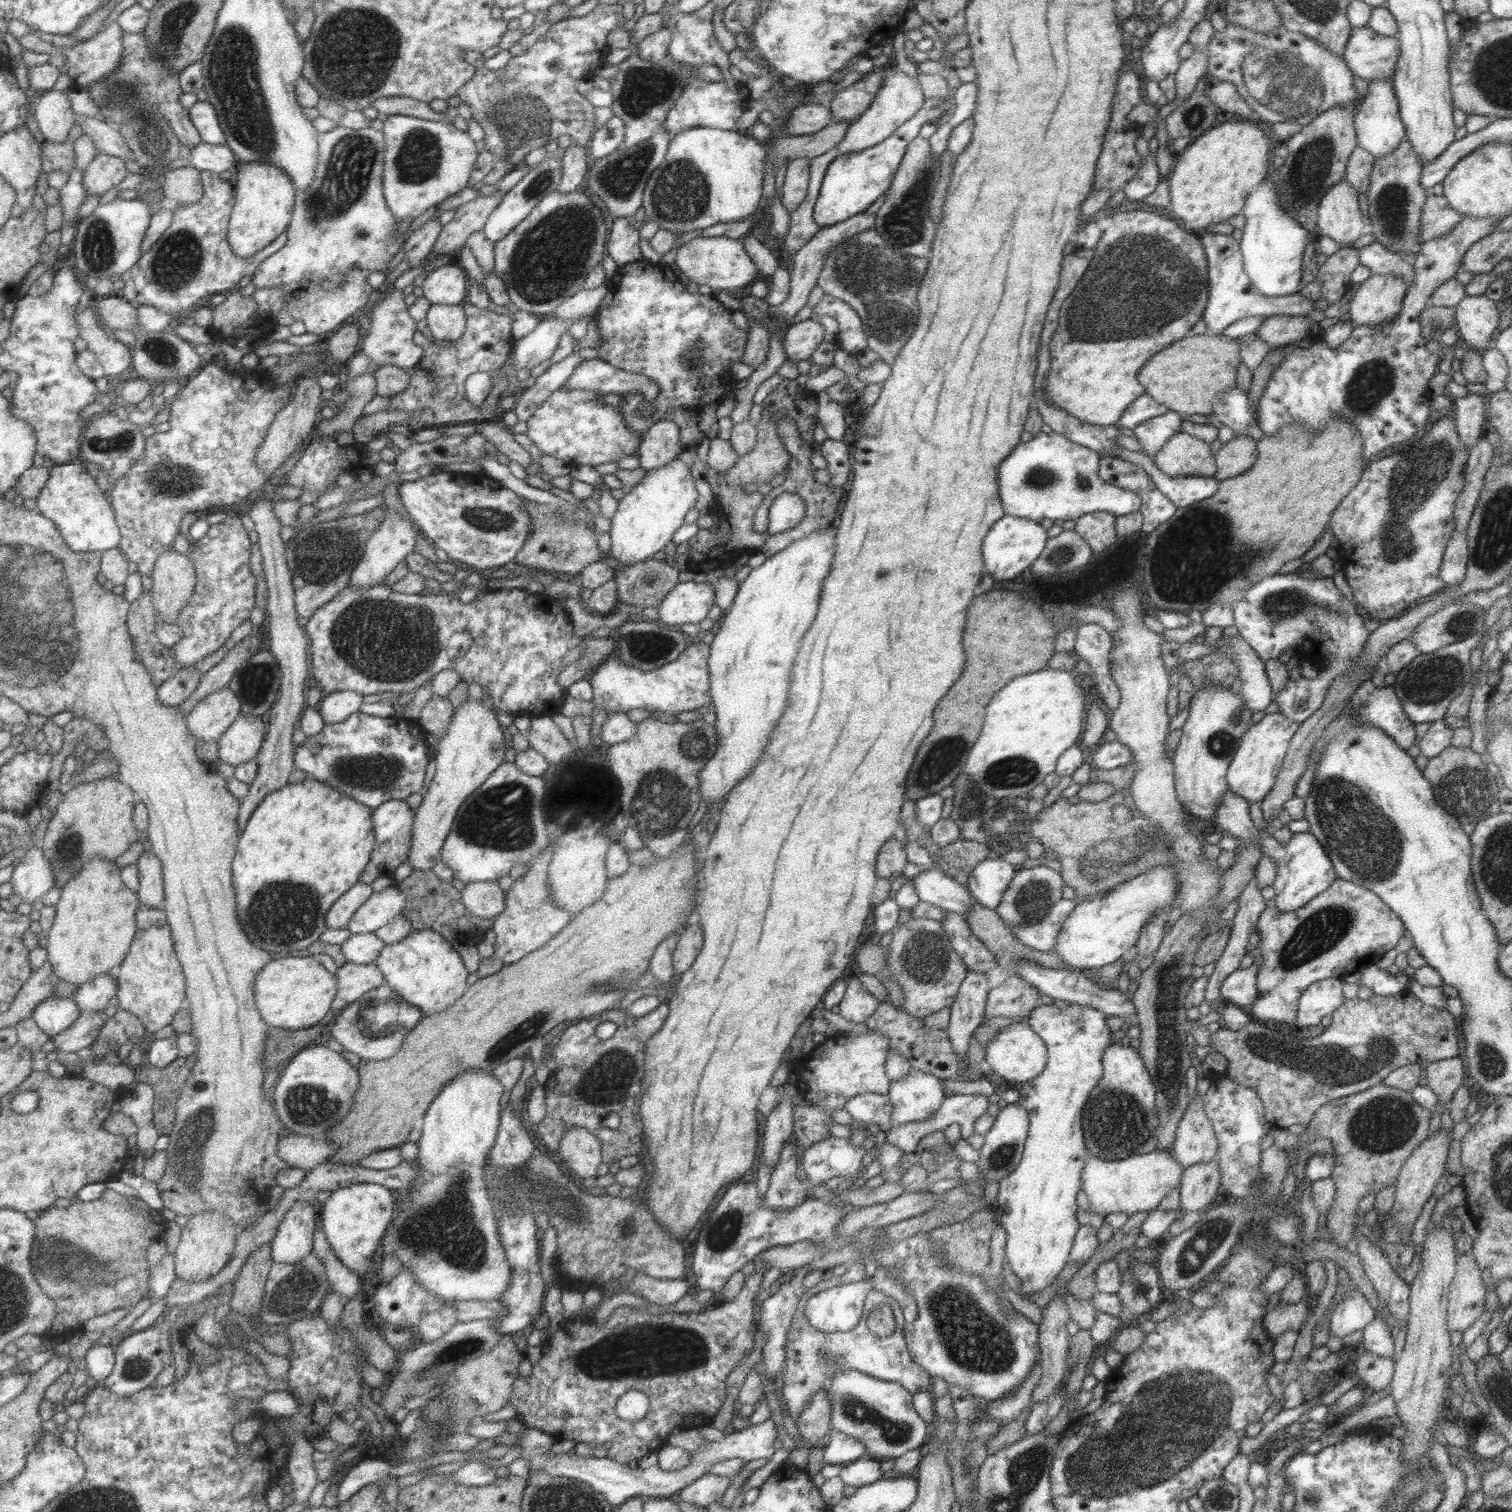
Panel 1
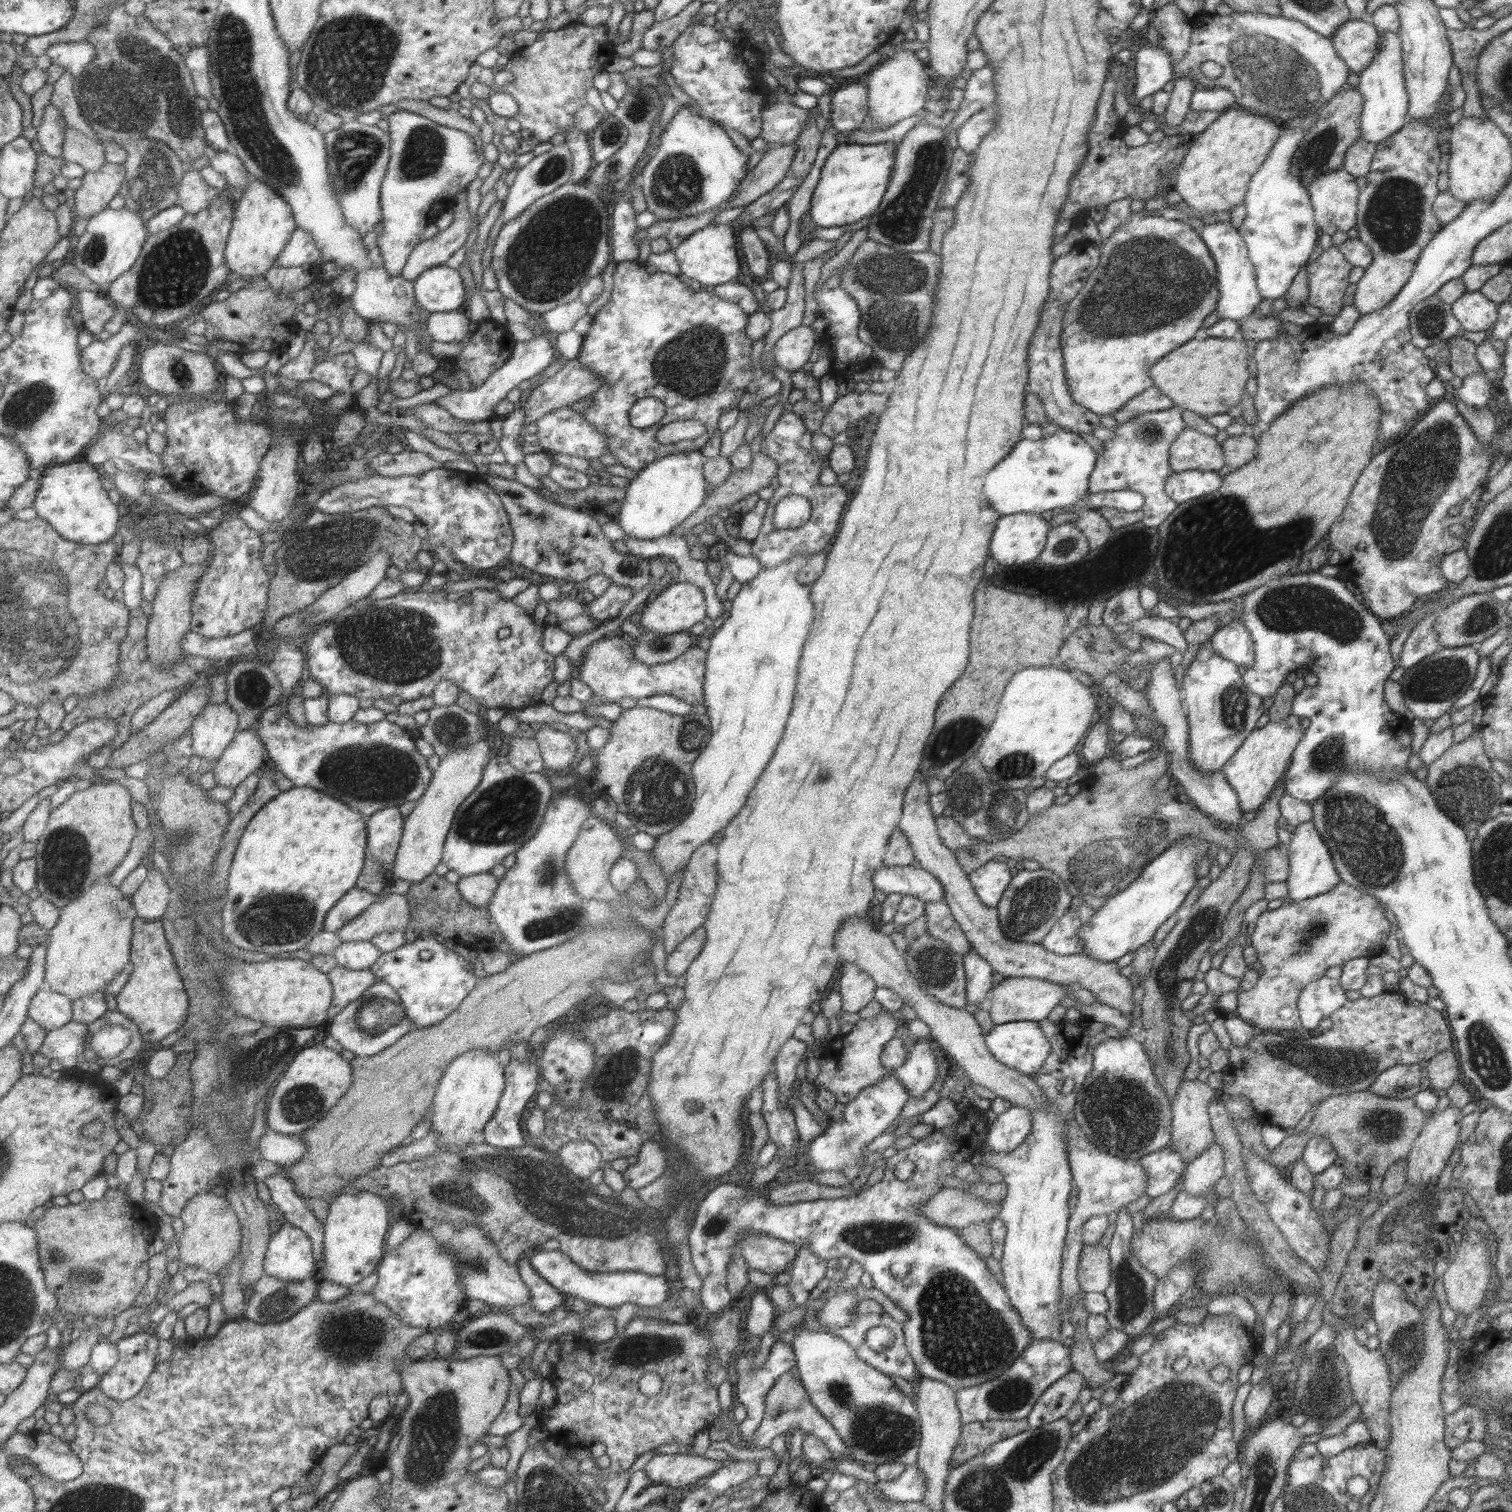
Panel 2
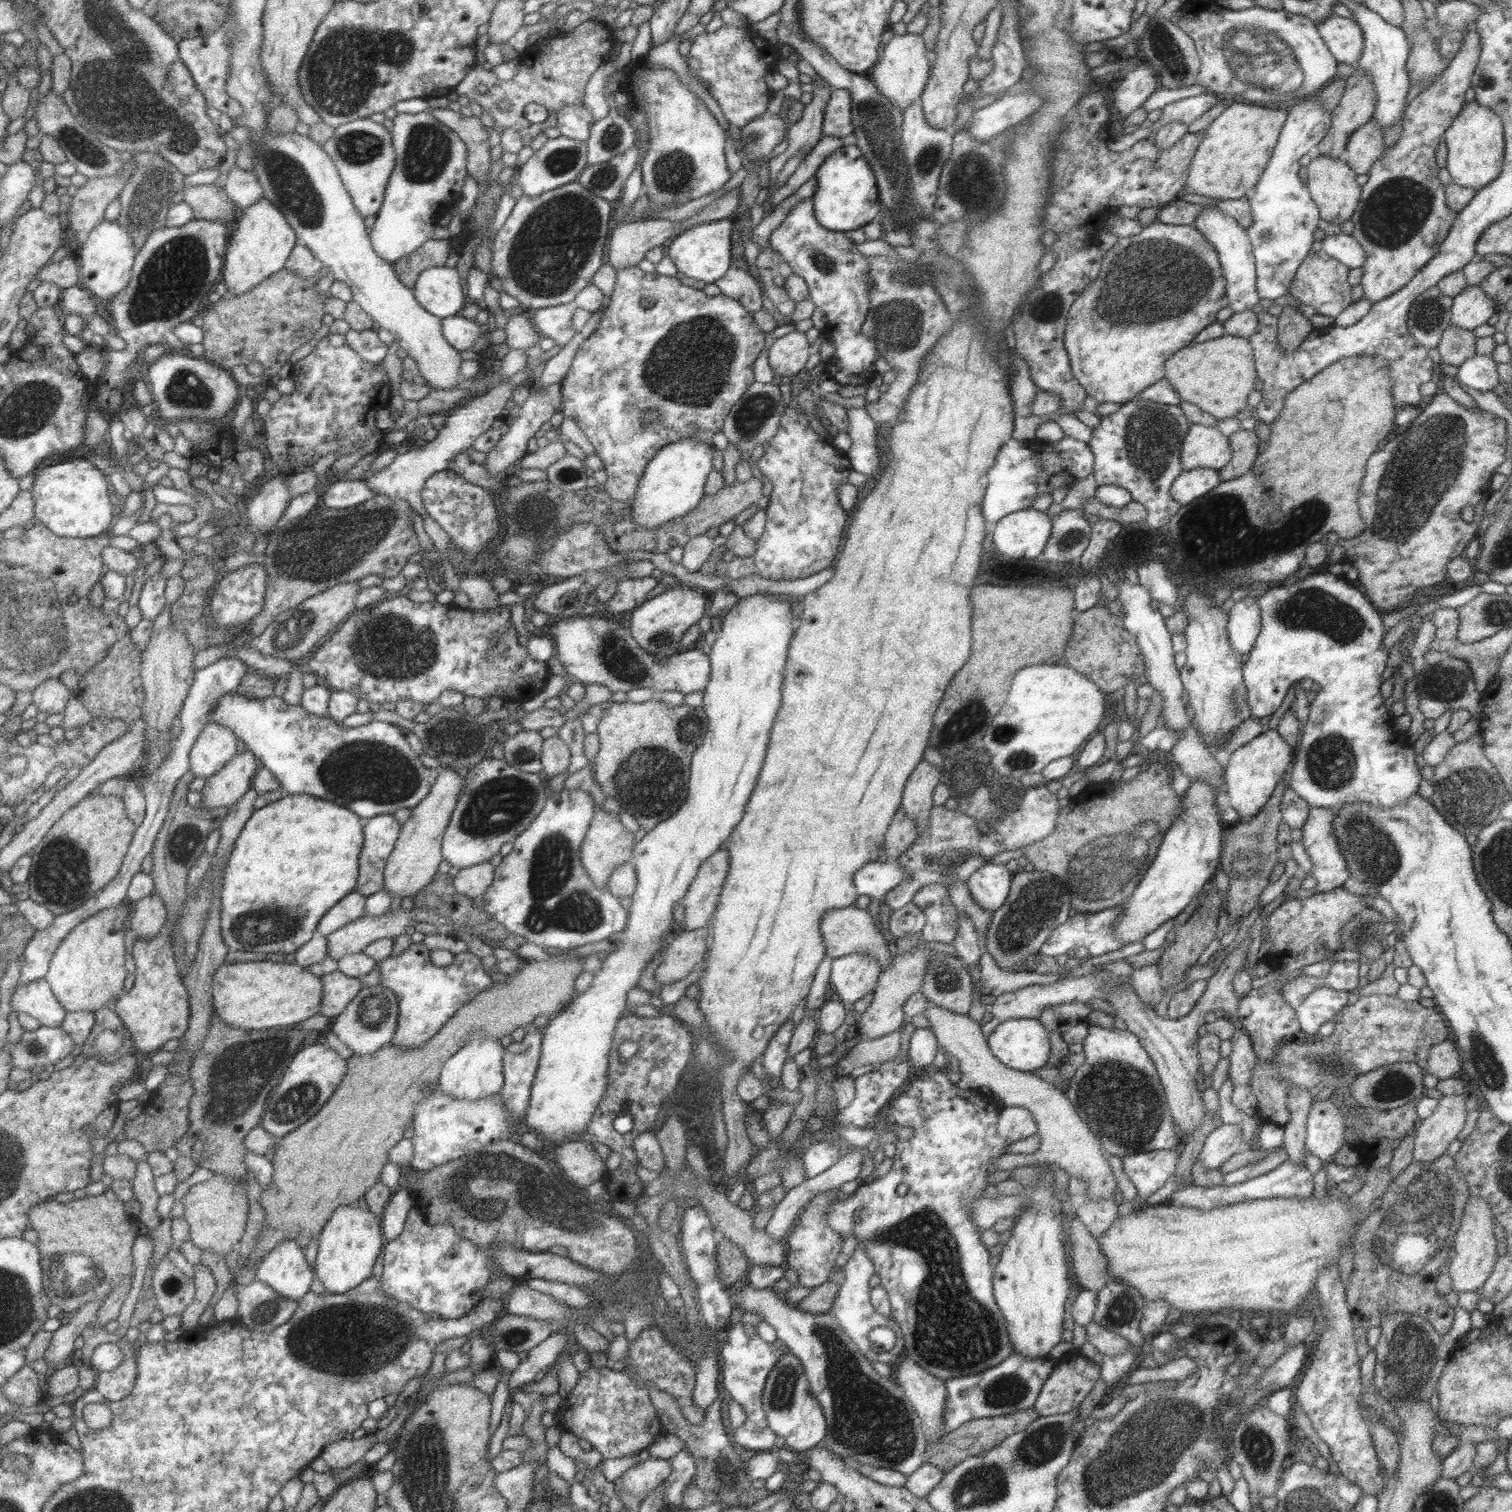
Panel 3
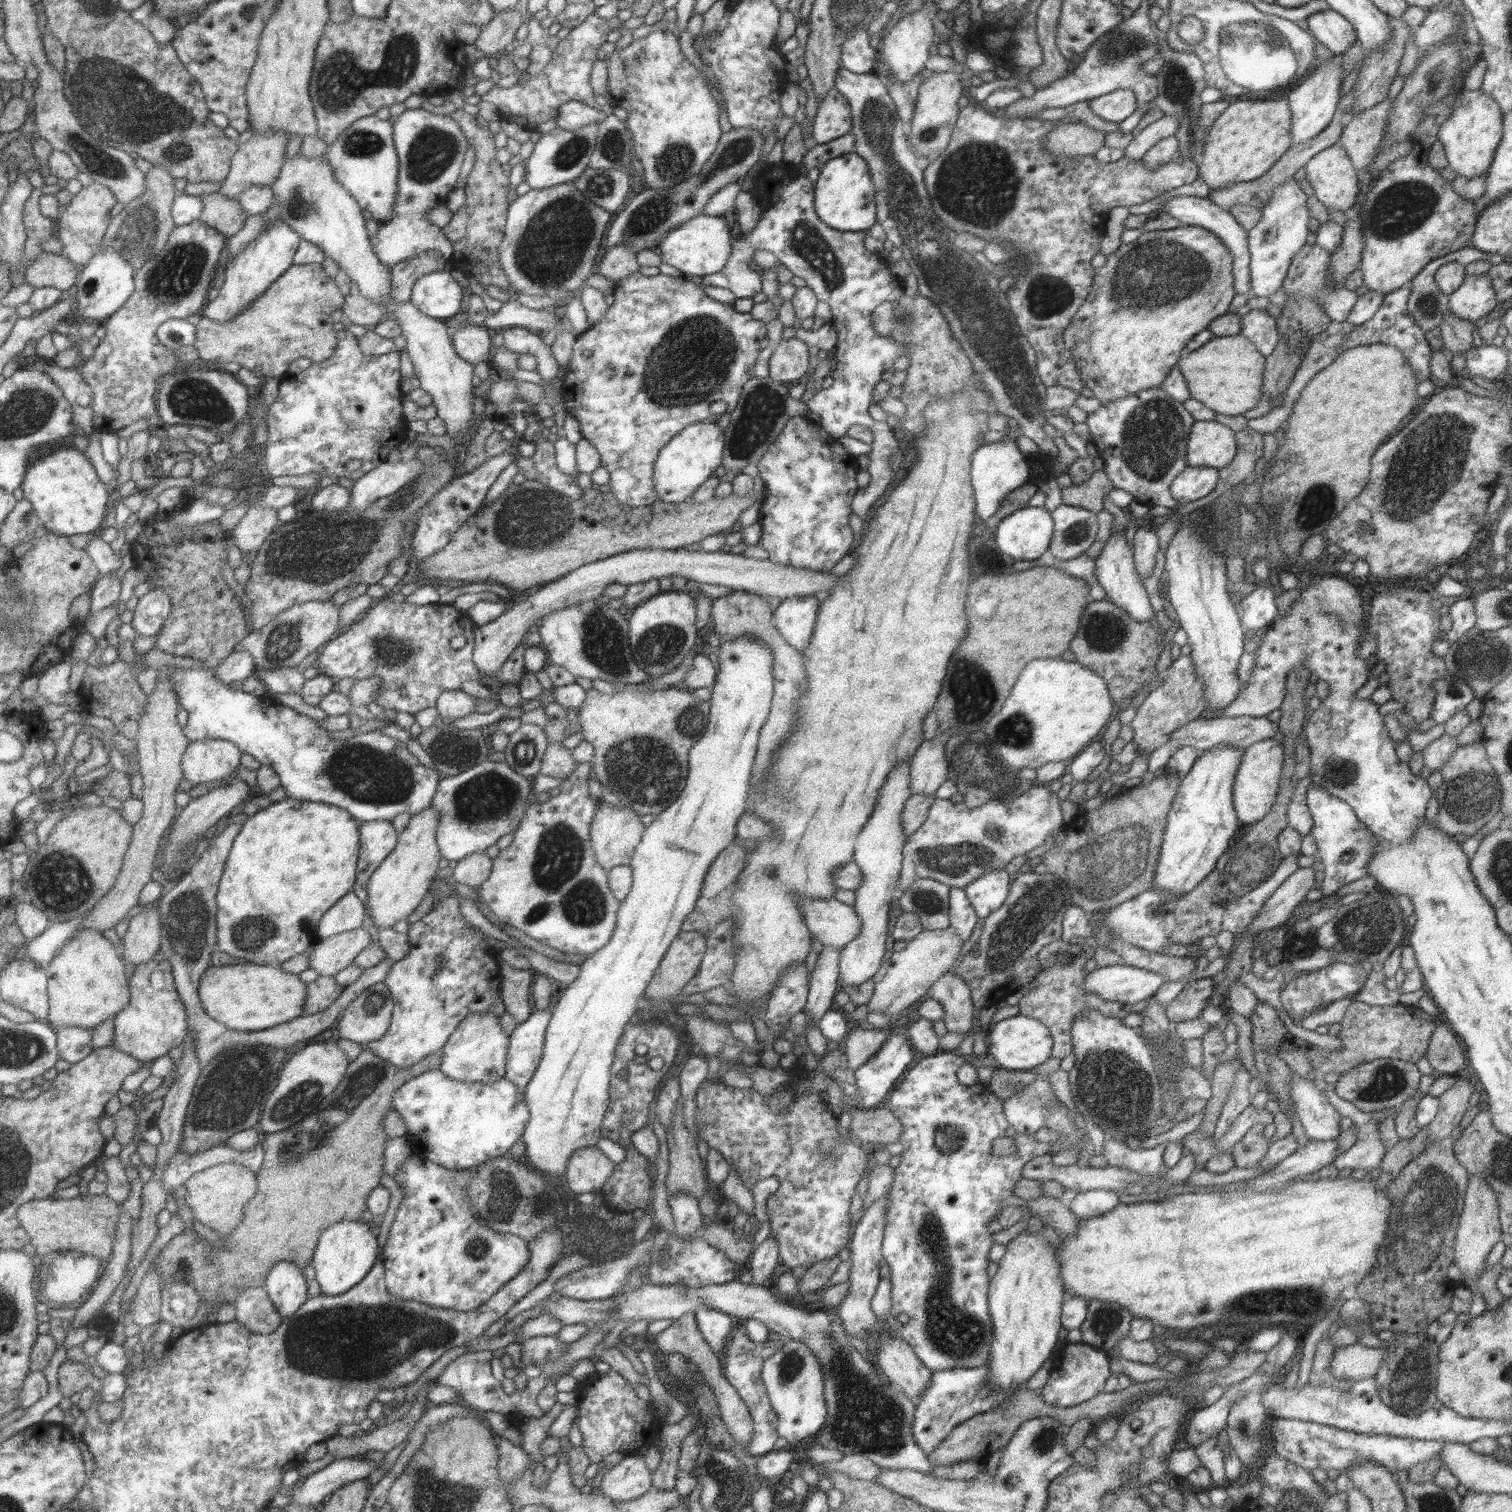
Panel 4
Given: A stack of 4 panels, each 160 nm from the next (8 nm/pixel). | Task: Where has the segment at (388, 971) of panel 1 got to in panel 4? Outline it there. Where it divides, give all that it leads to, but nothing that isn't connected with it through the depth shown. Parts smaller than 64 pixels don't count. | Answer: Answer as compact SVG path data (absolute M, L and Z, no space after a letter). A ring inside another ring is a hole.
M455 894L441 904L433 905L431 912L410 926L409 953L394 964L385 984L391 988L395 1002L389 1030L373 1043L363 1043L361 1048L371 1050L399 1068L415 1066L431 1054L442 1050L462 1020L475 1012L491 1012L501 1016L505 1008L500 996L500 972L498 951L489 946L487 936L467 922L461 912L462 898Z

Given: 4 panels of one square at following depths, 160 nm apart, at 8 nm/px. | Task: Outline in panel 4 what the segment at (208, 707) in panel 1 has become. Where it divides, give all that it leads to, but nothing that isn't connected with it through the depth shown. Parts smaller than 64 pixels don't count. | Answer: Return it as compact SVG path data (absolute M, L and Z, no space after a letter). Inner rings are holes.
M221 738L193 742L182 760L184 779L193 785L227 779L241 767L243 753L238 744Z

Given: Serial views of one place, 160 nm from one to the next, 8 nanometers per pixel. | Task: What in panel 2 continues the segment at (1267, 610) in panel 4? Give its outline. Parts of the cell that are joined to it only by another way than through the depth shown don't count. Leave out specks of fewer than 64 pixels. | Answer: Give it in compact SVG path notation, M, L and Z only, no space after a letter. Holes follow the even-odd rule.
M1233 618L1229 624L1216 629L1209 642L1219 656L1230 660L1235 666L1253 666L1253 639L1241 619Z

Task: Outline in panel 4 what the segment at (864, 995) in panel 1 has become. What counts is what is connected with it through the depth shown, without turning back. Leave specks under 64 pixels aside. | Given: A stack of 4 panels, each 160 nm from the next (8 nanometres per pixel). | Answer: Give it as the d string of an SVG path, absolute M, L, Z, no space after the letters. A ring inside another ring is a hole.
M905 759L889 769L874 798L871 814L854 842L853 863L859 866L863 878L859 888L855 888L855 904L852 908L861 921L861 930L853 940L839 950L840 985L857 986L864 980L871 979L886 952L885 940L889 934L887 911L895 892L895 883L899 881L902 848L906 841L901 820L902 808L912 795L909 767L909 760Z

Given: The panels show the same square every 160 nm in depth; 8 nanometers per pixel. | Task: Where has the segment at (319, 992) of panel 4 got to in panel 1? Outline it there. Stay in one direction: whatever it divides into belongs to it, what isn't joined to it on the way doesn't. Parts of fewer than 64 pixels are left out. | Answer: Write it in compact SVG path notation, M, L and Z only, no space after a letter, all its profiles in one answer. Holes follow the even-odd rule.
M345 962L340 966L336 976L338 996L334 1001L333 1011L345 1010L369 991L387 984L386 976L376 962L371 964Z

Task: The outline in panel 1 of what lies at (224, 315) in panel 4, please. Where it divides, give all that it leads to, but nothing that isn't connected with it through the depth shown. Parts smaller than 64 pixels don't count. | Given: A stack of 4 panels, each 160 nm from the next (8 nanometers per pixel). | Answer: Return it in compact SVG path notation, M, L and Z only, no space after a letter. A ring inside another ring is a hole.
M262 162L242 163L237 175L236 203L230 218L229 240L233 252L241 258L251 258L288 232L294 218L297 187L286 170Z

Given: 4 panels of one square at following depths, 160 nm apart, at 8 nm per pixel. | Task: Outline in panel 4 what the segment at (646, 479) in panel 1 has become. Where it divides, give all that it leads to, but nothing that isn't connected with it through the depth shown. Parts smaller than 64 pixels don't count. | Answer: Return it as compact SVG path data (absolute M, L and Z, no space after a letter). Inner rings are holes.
M716 422L689 424L669 440L653 463L654 487L658 500L664 503L680 503L689 500L691 493L709 477L722 460L723 432Z

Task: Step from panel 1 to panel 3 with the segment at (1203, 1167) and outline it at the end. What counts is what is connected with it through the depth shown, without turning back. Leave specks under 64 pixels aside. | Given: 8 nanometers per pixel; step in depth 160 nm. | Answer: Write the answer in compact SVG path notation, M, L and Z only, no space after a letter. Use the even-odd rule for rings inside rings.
M1218 1123L1205 1138L1197 1159L1205 1168L1218 1170L1224 1160L1239 1152L1241 1142L1240 1126Z

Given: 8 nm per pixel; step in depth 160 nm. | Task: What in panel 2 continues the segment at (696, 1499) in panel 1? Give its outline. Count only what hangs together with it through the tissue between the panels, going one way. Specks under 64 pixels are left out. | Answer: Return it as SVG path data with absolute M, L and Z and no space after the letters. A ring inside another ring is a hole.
M727 1460L723 1463L723 1466L715 1470L712 1476L707 1478L707 1481L703 1484L703 1488L709 1494L719 1497L731 1487L742 1485L747 1479L756 1474L757 1463L753 1460Z

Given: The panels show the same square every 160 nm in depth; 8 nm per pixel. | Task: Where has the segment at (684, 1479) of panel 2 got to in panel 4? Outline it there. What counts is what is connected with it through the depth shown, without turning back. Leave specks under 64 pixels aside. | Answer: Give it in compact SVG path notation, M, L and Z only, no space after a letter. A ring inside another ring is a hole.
M625 1453L625 1457L602 1474L601 1493L617 1502L629 1502L645 1494L651 1488L652 1475L643 1459L639 1454Z

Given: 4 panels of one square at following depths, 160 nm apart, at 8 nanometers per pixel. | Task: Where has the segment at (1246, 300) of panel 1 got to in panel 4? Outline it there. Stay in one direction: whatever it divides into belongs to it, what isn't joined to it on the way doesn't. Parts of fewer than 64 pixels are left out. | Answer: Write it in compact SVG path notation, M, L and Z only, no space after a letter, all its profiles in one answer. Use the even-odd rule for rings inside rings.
M1178 195L1168 198L1163 202L1161 208L1159 208L1155 214L1159 213L1168 214L1171 218L1177 220L1179 227L1200 226L1201 228L1212 232L1213 235L1218 236L1220 241L1223 241L1223 244L1228 248L1233 259L1232 275L1234 278L1234 291L1236 294L1245 294L1246 298L1251 298L1251 296L1253 296L1252 288L1250 287L1250 272L1248 269L1250 255L1248 254L1247 232L1235 221L1231 213L1221 210L1207 197L1201 198L1186 195Z

